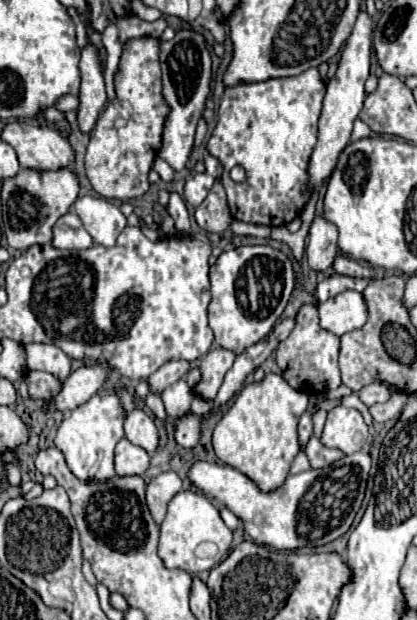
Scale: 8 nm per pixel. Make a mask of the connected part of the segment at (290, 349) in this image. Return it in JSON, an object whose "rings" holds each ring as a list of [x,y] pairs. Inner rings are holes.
{"rings":[[[304,304],[296,316],[294,330],[286,340],[282,340],[276,348],[276,362],[282,370],[284,380],[300,390],[300,392],[326,392],[336,390],[342,384],[340,368],[338,368],[338,352],[340,352],[340,338],[332,332],[326,332],[318,324],[318,310],[316,304]]]}

